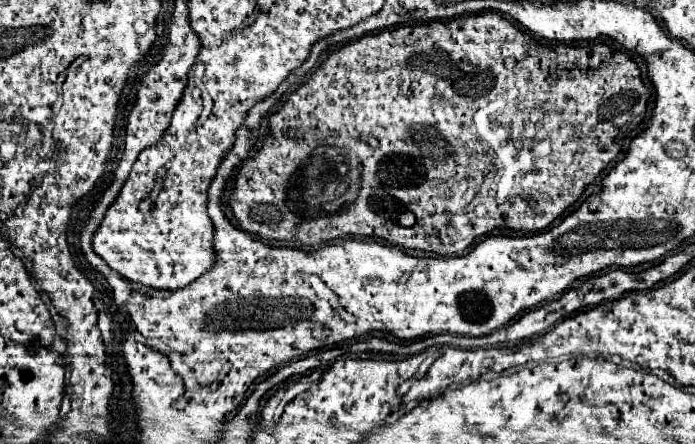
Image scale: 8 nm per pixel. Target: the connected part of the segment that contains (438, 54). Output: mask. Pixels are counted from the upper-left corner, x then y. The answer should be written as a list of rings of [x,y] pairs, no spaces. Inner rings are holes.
[[[492,12],[478,14],[478,16],[462,16],[462,18],[454,18],[450,22],[424,22],[424,24],[396,26],[390,30],[382,30],[380,34],[352,40],[344,48],[332,52],[316,68],[312,78],[304,86],[300,86],[296,92],[292,92],[288,102],[268,118],[270,136],[264,140],[262,148],[250,160],[246,160],[238,170],[236,188],[228,200],[232,206],[232,212],[244,230],[258,234],[260,238],[268,238],[268,240],[292,242],[292,246],[316,246],[320,242],[336,240],[336,238],[350,234],[350,236],[378,236],[392,244],[400,244],[404,248],[436,252],[436,254],[444,254],[444,256],[462,254],[478,236],[488,234],[494,228],[514,228],[514,230],[522,230],[522,232],[544,230],[570,204],[574,204],[576,198],[584,192],[584,188],[600,174],[600,170],[604,170],[608,166],[608,162],[612,162],[618,156],[620,144],[616,144],[616,138],[620,136],[622,126],[628,124],[630,118],[634,118],[634,128],[636,128],[644,118],[646,104],[650,100],[650,90],[644,86],[636,62],[632,62],[632,58],[628,58],[626,54],[620,54],[622,50],[616,50],[612,46],[608,46],[608,50],[614,50],[614,52],[610,52],[608,58],[598,68],[582,68],[578,46],[566,46],[566,44],[554,46],[554,42],[540,40],[540,38],[532,36],[530,32],[520,30],[508,18],[504,18],[500,14],[492,14]],[[480,110],[486,110],[488,120],[490,120],[490,136],[498,134],[500,136],[498,142],[486,140],[478,134],[474,116]],[[340,128],[344,128],[348,132],[348,150],[352,150],[352,144],[356,144],[356,154],[360,158],[360,180],[362,180],[360,194],[358,194],[356,202],[352,202],[352,206],[344,206],[344,210],[340,210],[340,214],[324,214],[324,216],[318,216],[318,220],[308,220],[308,218],[296,214],[294,210],[290,210],[290,206],[288,206],[290,178],[302,166],[302,162],[308,158],[308,154],[318,144],[324,142],[320,136],[326,136],[326,134],[330,136],[332,132],[336,132]],[[576,128],[582,132],[582,136],[574,136]],[[406,210],[410,210],[416,216],[416,224],[410,228],[404,228],[398,224],[398,216],[404,214]]]

